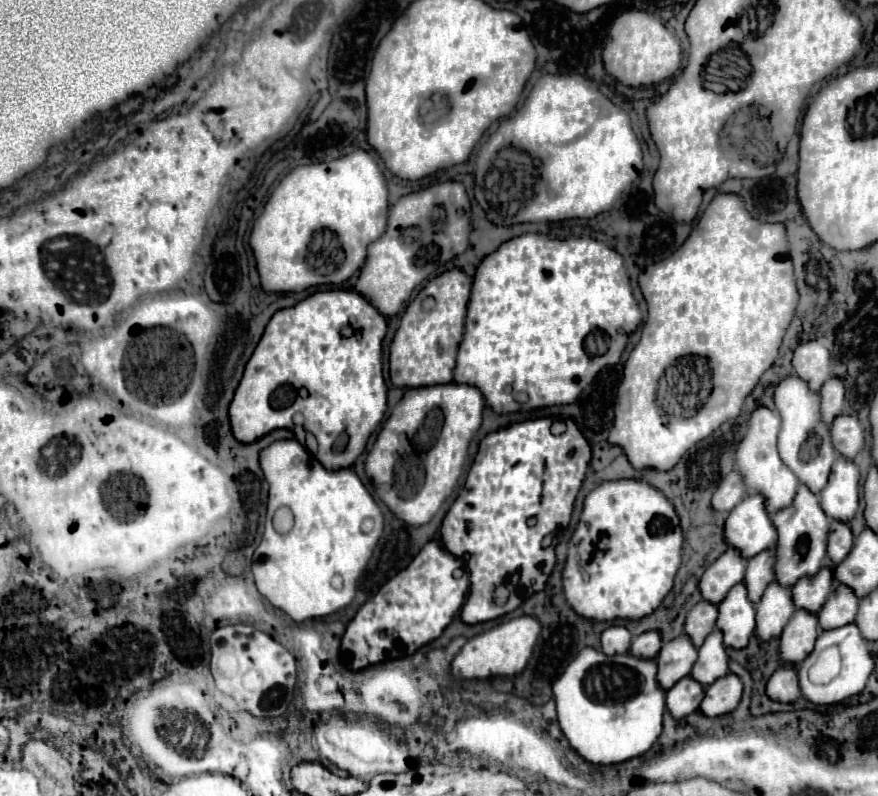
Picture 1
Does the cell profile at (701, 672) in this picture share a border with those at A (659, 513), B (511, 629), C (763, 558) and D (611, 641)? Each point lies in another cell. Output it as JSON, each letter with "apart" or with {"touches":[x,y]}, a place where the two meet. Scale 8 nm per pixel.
{"A":"apart","B":"apart","C":"apart","D":"apart"}

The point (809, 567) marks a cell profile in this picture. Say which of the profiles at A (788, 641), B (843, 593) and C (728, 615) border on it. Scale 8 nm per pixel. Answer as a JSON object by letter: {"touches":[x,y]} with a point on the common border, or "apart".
{"A":"apart","B":"apart","C":"apart"}

